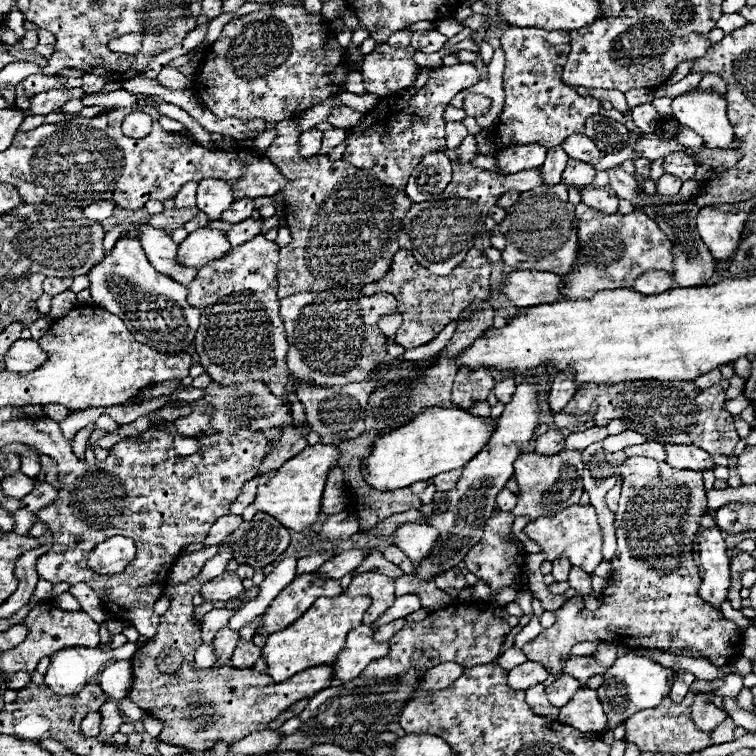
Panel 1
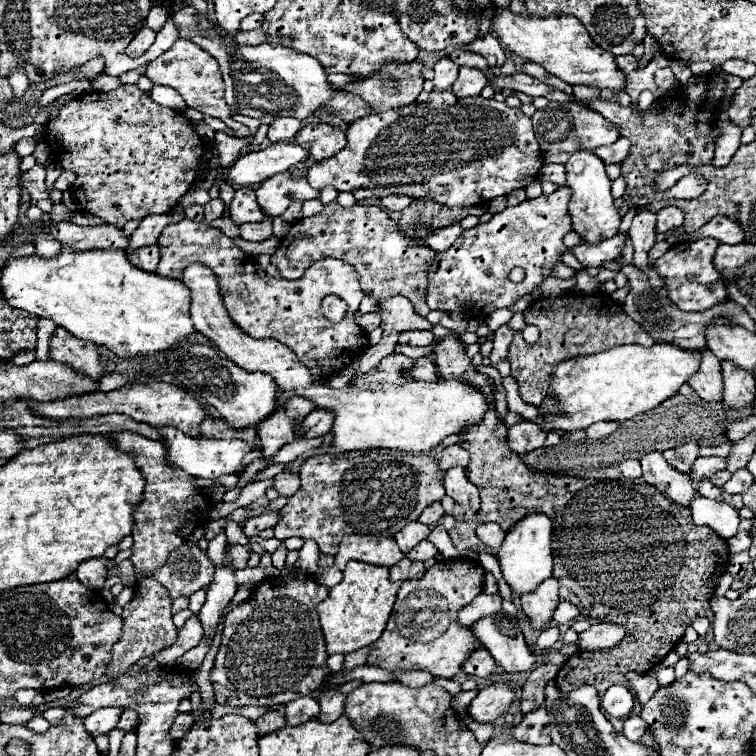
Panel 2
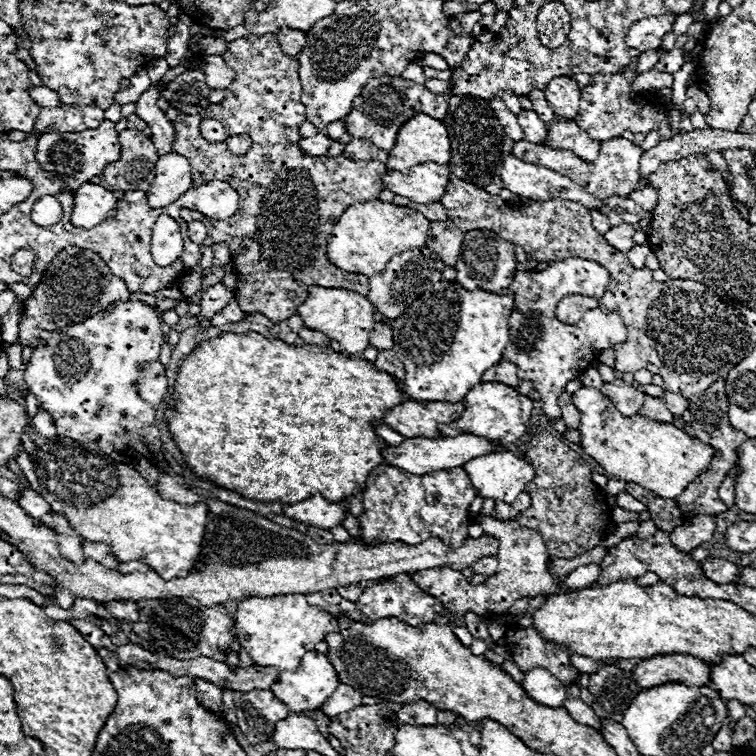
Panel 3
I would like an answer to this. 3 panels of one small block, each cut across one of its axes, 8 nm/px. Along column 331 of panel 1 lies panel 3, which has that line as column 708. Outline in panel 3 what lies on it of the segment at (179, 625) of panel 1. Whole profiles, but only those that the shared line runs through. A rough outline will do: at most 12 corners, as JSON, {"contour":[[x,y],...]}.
{"contour":[[686,654],[642,660],[642,688],[712,686],[710,666]]}

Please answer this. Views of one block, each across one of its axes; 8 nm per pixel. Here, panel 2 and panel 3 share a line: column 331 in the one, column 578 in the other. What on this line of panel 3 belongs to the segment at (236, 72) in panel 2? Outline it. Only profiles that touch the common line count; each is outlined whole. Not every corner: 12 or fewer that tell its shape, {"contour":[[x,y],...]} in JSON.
{"contour":[[574,76],[552,78],[544,90],[554,114],[566,120],[580,110]]}

